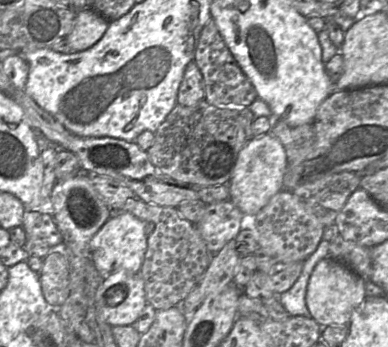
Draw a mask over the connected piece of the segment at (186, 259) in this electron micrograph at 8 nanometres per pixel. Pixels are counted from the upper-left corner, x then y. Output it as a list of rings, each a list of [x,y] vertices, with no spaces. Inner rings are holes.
[[[136,196],[127,200],[122,208],[111,210],[112,215],[128,212],[142,221],[149,221],[155,224],[154,231],[147,237],[147,251],[140,270],[140,275],[144,280],[146,300],[156,310],[169,309],[181,305],[182,301],[200,281],[213,257],[216,255],[207,249],[206,243],[196,225],[189,220],[181,218],[175,207],[163,207],[146,203]]]

